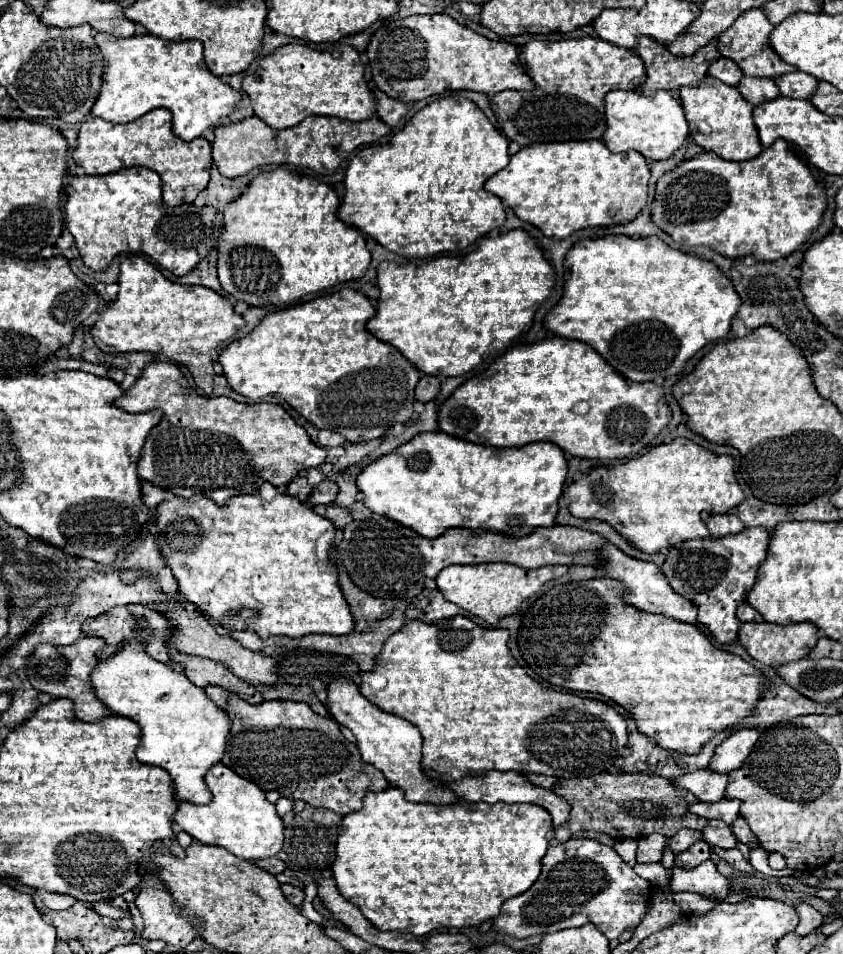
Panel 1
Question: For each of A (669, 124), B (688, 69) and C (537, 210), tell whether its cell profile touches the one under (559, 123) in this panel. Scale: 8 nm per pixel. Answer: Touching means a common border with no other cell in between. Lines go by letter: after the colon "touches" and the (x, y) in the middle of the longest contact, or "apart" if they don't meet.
A: touches (604, 106)
B: touches (644, 67)
C: touches (578, 140)

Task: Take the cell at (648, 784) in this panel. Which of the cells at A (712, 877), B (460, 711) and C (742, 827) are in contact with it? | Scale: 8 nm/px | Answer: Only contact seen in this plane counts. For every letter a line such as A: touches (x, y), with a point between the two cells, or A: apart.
A: apart
B: touches (583, 776)
C: apart

